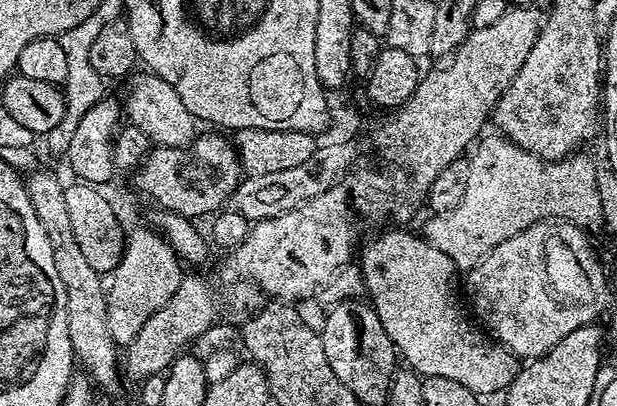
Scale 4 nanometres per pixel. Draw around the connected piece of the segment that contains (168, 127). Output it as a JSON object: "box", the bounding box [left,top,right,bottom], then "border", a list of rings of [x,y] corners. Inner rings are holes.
{"box":[122,71,198,148],"border":[[[150,71],[143,72],[133,72],[123,82],[125,85],[122,113],[127,124],[138,127],[138,131],[142,131],[142,135],[146,135],[149,142],[155,146],[187,148],[196,137],[198,125],[195,117],[186,110],[186,105],[182,103],[174,85],[166,83],[164,79]]]}

